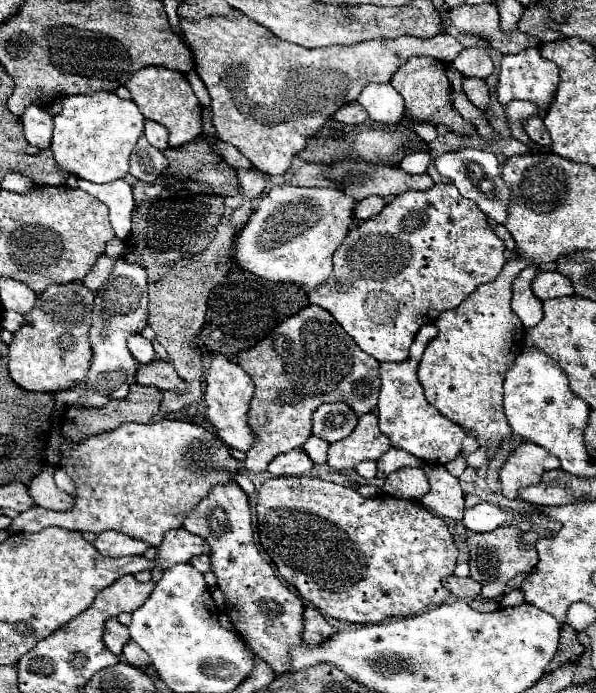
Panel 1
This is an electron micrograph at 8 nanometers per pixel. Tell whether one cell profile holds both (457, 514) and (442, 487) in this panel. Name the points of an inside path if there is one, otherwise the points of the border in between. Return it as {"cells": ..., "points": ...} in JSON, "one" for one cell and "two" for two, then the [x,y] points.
{"cells":"one","points":[[446,501]]}

